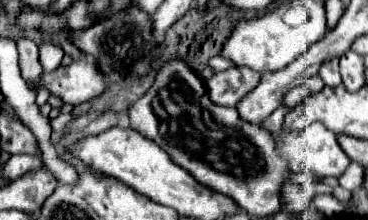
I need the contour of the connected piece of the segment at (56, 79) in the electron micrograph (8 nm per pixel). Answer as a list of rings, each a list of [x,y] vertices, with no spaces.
[[[83,57],[83,59],[73,61],[69,67],[57,67],[53,73],[43,73],[43,77],[35,89],[39,89],[39,87],[47,87],[53,95],[59,95],[63,99],[63,103],[79,105],[79,103],[99,97],[107,89],[107,75],[103,75],[97,69],[97,63],[91,57]]]

